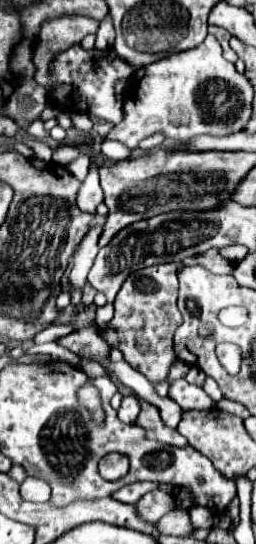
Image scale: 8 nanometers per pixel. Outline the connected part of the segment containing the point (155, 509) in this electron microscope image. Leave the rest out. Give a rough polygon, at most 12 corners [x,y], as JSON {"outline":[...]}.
{"outline":[[154,489],[138,503],[146,521],[158,523],[176,507],[176,497]]}

